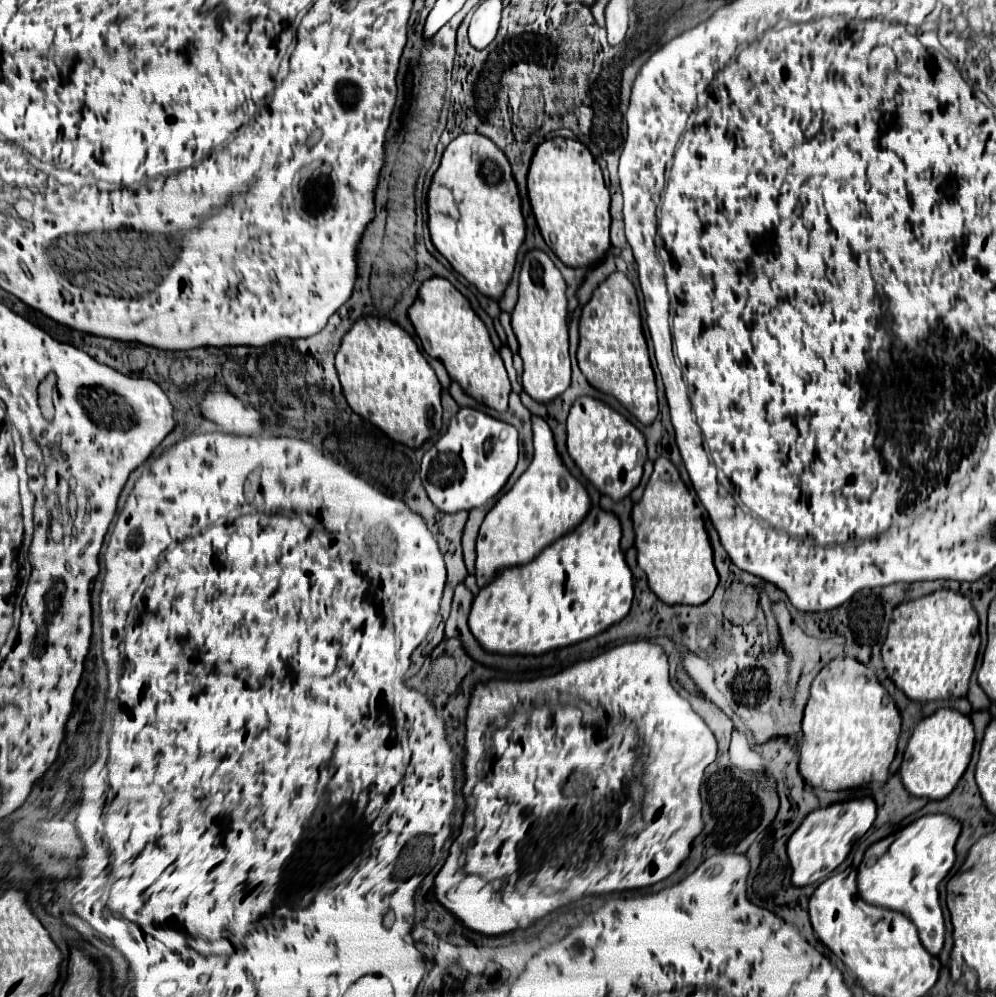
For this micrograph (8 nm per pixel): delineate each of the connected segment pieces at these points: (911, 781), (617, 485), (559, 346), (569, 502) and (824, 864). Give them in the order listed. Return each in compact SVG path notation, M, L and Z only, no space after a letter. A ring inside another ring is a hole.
M939 708L935 714L923 718L915 726L909 738L909 744L907 744L907 750L903 754L903 762L899 768L905 790L913 796L921 796L929 800L947 798L955 790L963 772L967 770L973 744L975 744L973 724L969 716L961 714L959 710Z
M589 396L575 400L571 406L567 418L567 450L581 474L613 502L623 500L637 488L647 460L645 436L625 416Z
M531 250L523 260L519 276L519 300L511 312L511 326L519 342L519 354L523 358L523 388L533 400L549 404L549 400L555 400L555 396L561 396L569 388L571 364L565 280L551 258L541 250Z
M531 416L531 422L535 444L533 462L521 474L515 486L505 492L487 512L477 536L475 578L479 588L485 588L499 570L531 562L545 546L571 532L589 512L587 490L563 466L555 450L551 428L539 416Z
M855 798L813 810L803 818L787 840L787 856L793 868L793 886L807 886L825 880L849 854L851 846L871 828L875 820L875 802Z

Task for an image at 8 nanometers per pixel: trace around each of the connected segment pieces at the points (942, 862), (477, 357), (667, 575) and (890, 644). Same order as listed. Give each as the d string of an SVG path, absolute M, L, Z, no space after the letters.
M943 814L921 816L915 822L911 822L909 826L905 826L903 830L899 830L897 834L891 834L891 836L883 838L883 840L877 840L875 844L871 844L867 848L867 852L865 852L865 856L863 856L863 862L859 864L859 872L857 872L859 896L867 904L891 908L895 912L903 912L905 916L909 916L911 922L917 924L917 932L919 932L921 944L933 956L937 956L941 952L941 948L943 948L943 934L945 934L937 884L943 880L943 876L951 870L951 866L955 862L953 846L955 846L955 840L957 840L959 832L961 832L961 824L955 818L949 818L949 816L943 816Z
M435 276L423 282L415 304L409 308L409 318L421 338L423 350L445 364L451 380L459 382L459 386L477 402L495 410L507 410L511 382L503 360L469 300L449 280Z
M667 458L655 460L655 470L643 498L631 512L635 530L637 564L647 576L651 592L665 604L703 604L711 598L719 576L713 566L713 550L705 532L703 516L693 496L681 482L677 468Z
M951 590L903 602L893 610L893 620L881 648L883 666L895 686L917 702L963 698L979 652L979 620L971 602Z

